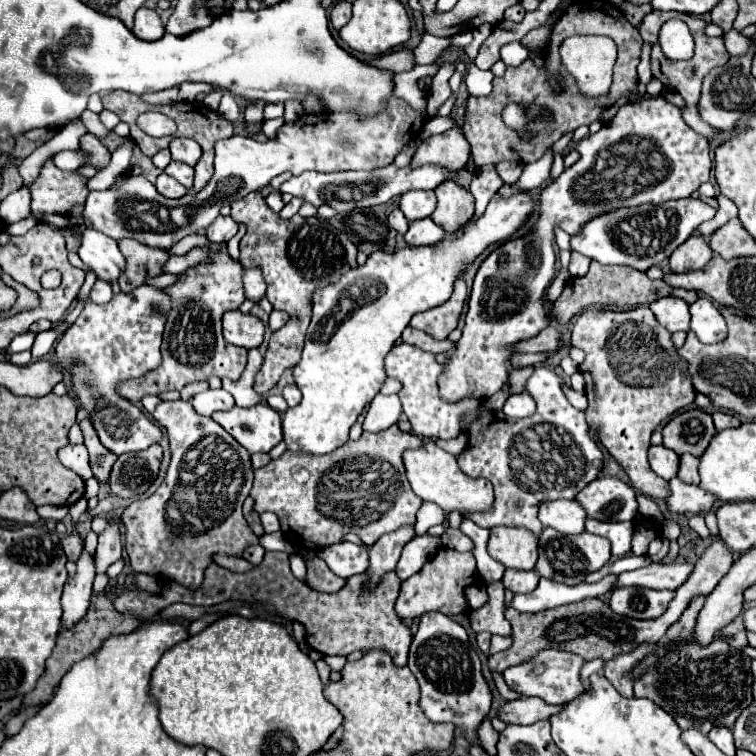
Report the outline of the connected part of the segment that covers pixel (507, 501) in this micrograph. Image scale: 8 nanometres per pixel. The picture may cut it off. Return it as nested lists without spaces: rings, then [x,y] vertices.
[[[536,366],[534,373],[528,379],[525,390],[536,403],[536,411],[528,418],[514,420],[504,416],[500,410],[486,410],[480,414],[478,422],[468,430],[468,446],[458,454],[458,464],[464,474],[472,478],[486,478],[494,486],[494,504],[486,514],[466,514],[468,520],[482,528],[492,528],[498,524],[504,526],[524,526],[534,534],[540,534],[538,506],[546,500],[558,498],[576,498],[576,494],[586,488],[594,478],[598,478],[602,470],[602,450],[588,436],[588,422],[582,410],[576,410],[564,394],[564,380],[546,366]]]

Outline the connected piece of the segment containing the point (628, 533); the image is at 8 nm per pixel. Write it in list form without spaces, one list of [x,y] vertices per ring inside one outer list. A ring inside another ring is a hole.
[[[586,520],[586,532],[598,534],[610,540],[614,556],[630,554],[632,544],[632,522],[600,522],[600,520]]]

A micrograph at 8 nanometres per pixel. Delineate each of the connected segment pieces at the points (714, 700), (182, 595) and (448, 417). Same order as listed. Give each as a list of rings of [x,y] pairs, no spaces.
[[[694,598],[680,622],[666,632],[666,644],[672,644],[674,650],[658,658],[640,678],[636,678],[634,696],[650,698],[674,716],[682,730],[696,728],[702,734],[708,734],[716,726],[732,728],[740,712],[752,702],[752,672],[750,658],[732,648],[726,640],[714,638],[708,646],[700,646],[692,638],[694,616],[702,606],[704,598]]]
[[[266,552],[264,560],[254,566],[252,570],[240,574],[240,572],[230,572],[226,568],[220,568],[218,564],[210,564],[204,570],[204,580],[200,588],[190,590],[186,586],[180,586],[178,582],[168,582],[162,586],[160,592],[150,594],[140,588],[124,588],[116,594],[114,606],[120,612],[136,614],[142,618],[154,616],[160,610],[168,608],[170,604],[184,602],[192,606],[216,606],[228,600],[240,600],[240,602],[250,602],[250,604],[260,604],[268,614],[276,614],[286,620],[298,620],[306,628],[306,642],[310,648],[318,650],[320,654],[344,654],[348,656],[354,650],[386,650],[392,658],[394,664],[404,666],[408,660],[408,648],[412,642],[412,632],[410,628],[398,618],[394,612],[394,602],[400,592],[400,578],[396,572],[384,574],[376,588],[368,594],[364,594],[364,586],[368,582],[368,574],[352,576],[346,578],[344,588],[340,588],[334,594],[324,594],[310,590],[302,580],[294,578],[290,572],[290,562],[286,552]]]
[[[404,342],[394,346],[386,356],[386,374],[404,384],[398,396],[400,396],[400,402],[402,402],[402,410],[408,416],[408,420],[412,424],[412,432],[416,436],[424,436],[424,438],[434,440],[456,438],[460,434],[460,422],[458,422],[460,416],[466,410],[480,408],[480,404],[482,404],[474,398],[466,398],[464,402],[458,402],[458,404],[442,402],[440,396],[438,396],[438,384],[436,384],[442,368],[444,366],[438,364],[430,352],[424,352],[416,346],[404,344]]]

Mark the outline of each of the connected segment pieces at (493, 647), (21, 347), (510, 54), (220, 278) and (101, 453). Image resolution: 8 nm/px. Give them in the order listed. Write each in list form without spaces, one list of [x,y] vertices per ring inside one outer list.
[[[492,635],[489,655],[493,655],[495,653],[501,652],[504,649],[507,649],[512,645],[512,638],[510,637],[502,637],[499,635]]]
[[[30,331],[16,336],[10,343],[7,351],[9,353],[17,353],[25,350],[29,350],[35,340],[36,334]]]
[[[508,42],[502,46],[500,56],[506,66],[520,66],[528,58],[528,48],[522,46],[520,42]]]
[[[202,246],[210,254],[208,264],[198,264],[198,268],[188,268],[180,274],[180,280],[164,292],[172,298],[172,310],[168,312],[162,340],[162,364],[144,374],[144,378],[132,378],[120,382],[116,390],[130,402],[140,402],[146,394],[160,394],[166,390],[182,390],[188,382],[208,380],[210,376],[238,380],[244,366],[248,350],[228,344],[222,338],[222,316],[226,310],[238,310],[246,300],[242,286],[242,266],[228,254],[214,250],[212,246]]]
[[[84,418],[80,422],[80,428],[82,428],[82,434],[84,434],[84,446],[90,452],[90,466],[92,466],[94,478],[98,482],[108,482],[112,464],[116,462],[118,456],[112,454],[110,450],[106,450],[104,446],[100,446],[100,440],[96,438],[96,430],[94,430],[90,418]]]

